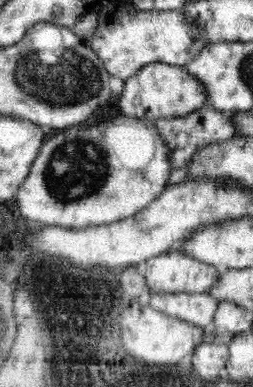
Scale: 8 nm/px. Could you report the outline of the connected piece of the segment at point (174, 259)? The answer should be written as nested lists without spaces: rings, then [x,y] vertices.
[[[171,248],[151,257],[143,265],[149,294],[209,293],[218,282],[221,270]]]

